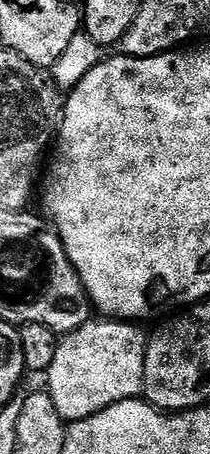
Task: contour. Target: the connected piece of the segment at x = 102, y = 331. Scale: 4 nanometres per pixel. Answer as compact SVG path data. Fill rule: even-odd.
M92 318L85 326L66 333L60 339L57 355L53 358L53 366L49 366L45 374L47 380L45 390L53 398L53 406L57 406L57 414L61 414L63 421L88 420L117 402L142 397L147 336L139 328L142 327L114 318Z

